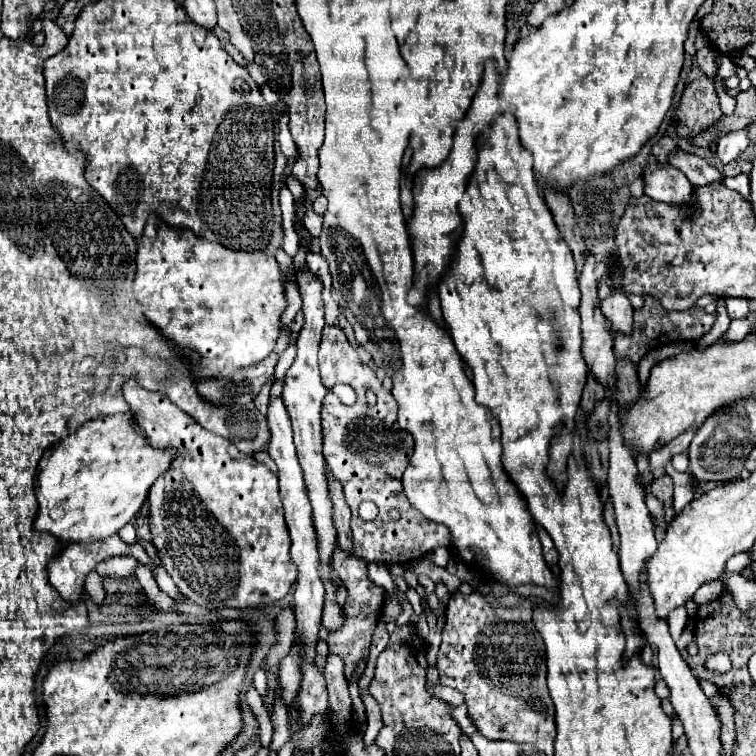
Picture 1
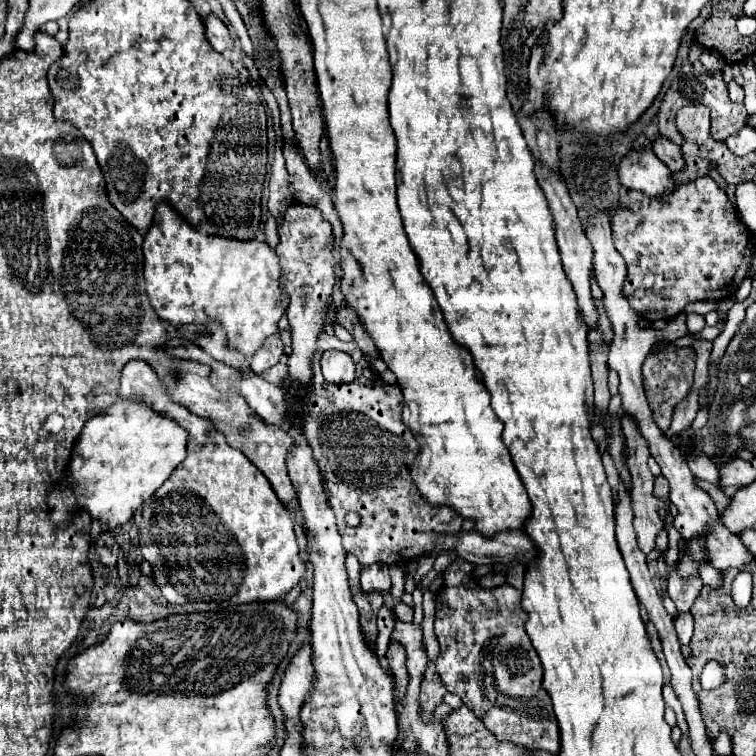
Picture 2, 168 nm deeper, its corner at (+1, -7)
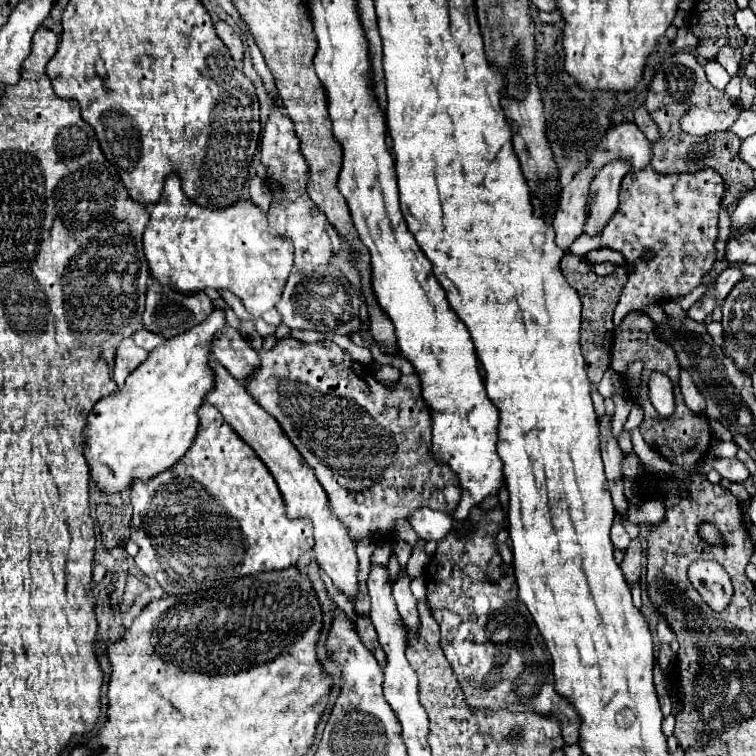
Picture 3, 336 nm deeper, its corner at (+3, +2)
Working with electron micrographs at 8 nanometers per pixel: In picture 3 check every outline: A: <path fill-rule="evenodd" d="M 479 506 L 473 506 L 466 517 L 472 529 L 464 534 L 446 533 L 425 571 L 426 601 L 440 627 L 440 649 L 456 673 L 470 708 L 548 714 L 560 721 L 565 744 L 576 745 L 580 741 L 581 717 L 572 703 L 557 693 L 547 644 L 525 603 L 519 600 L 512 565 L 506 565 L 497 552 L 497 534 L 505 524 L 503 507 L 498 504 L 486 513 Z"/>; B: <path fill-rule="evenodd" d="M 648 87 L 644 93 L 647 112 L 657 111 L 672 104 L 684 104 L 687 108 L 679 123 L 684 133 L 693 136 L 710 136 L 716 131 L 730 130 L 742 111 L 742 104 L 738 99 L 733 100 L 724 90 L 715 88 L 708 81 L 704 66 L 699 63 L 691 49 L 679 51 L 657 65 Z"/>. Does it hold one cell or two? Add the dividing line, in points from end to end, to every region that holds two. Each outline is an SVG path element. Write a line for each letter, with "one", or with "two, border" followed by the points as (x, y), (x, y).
A: one
B: one

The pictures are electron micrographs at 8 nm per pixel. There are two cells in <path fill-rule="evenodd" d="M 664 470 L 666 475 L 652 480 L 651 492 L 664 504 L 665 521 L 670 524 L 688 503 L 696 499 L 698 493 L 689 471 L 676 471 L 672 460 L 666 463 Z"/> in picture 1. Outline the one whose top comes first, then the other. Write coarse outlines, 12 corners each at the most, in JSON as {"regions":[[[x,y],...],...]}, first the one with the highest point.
{"regions":[[[669,460],[664,470],[673,482],[675,517],[696,499],[694,477],[676,471]],[[662,475],[652,480],[651,492],[665,508],[667,524],[675,518],[673,482]]]}

